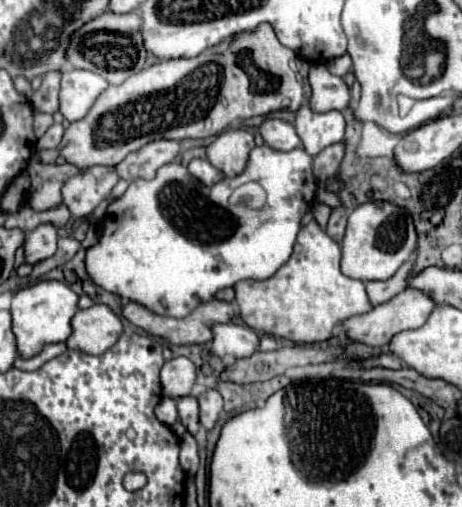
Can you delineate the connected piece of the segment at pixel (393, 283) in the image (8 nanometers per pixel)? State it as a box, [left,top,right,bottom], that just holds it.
[367,262,413,306]

